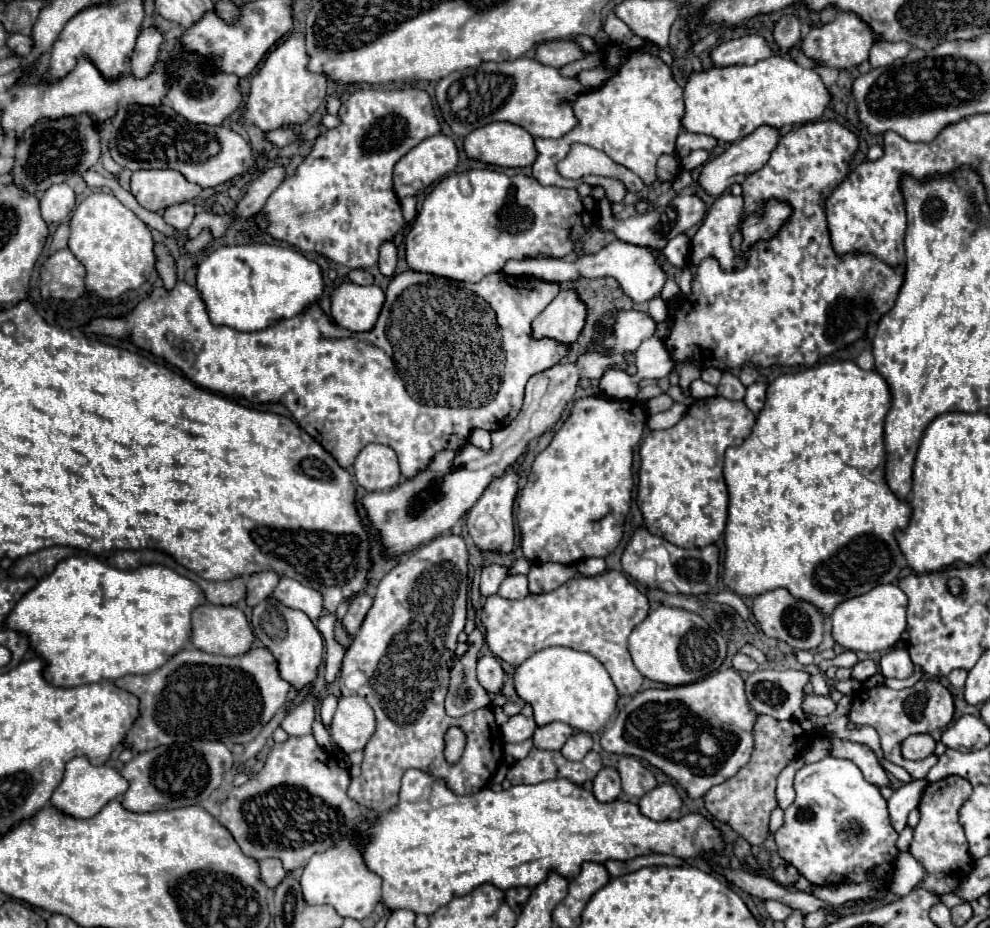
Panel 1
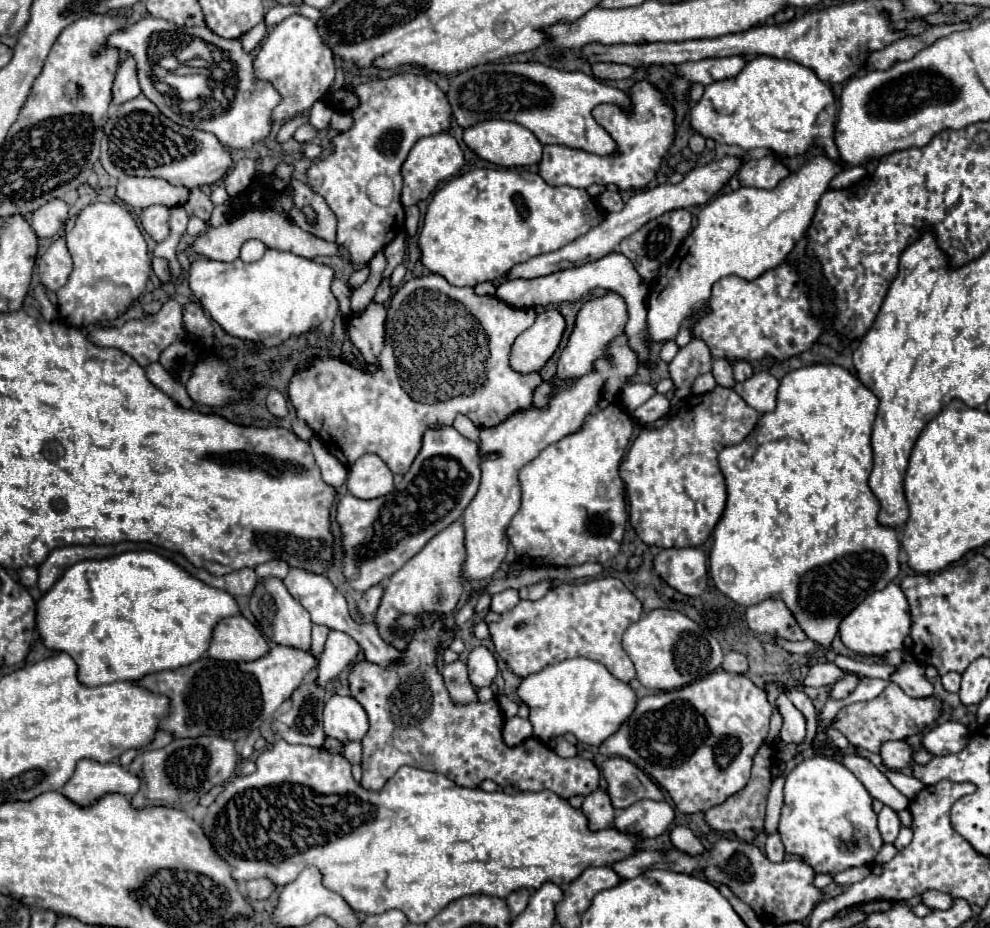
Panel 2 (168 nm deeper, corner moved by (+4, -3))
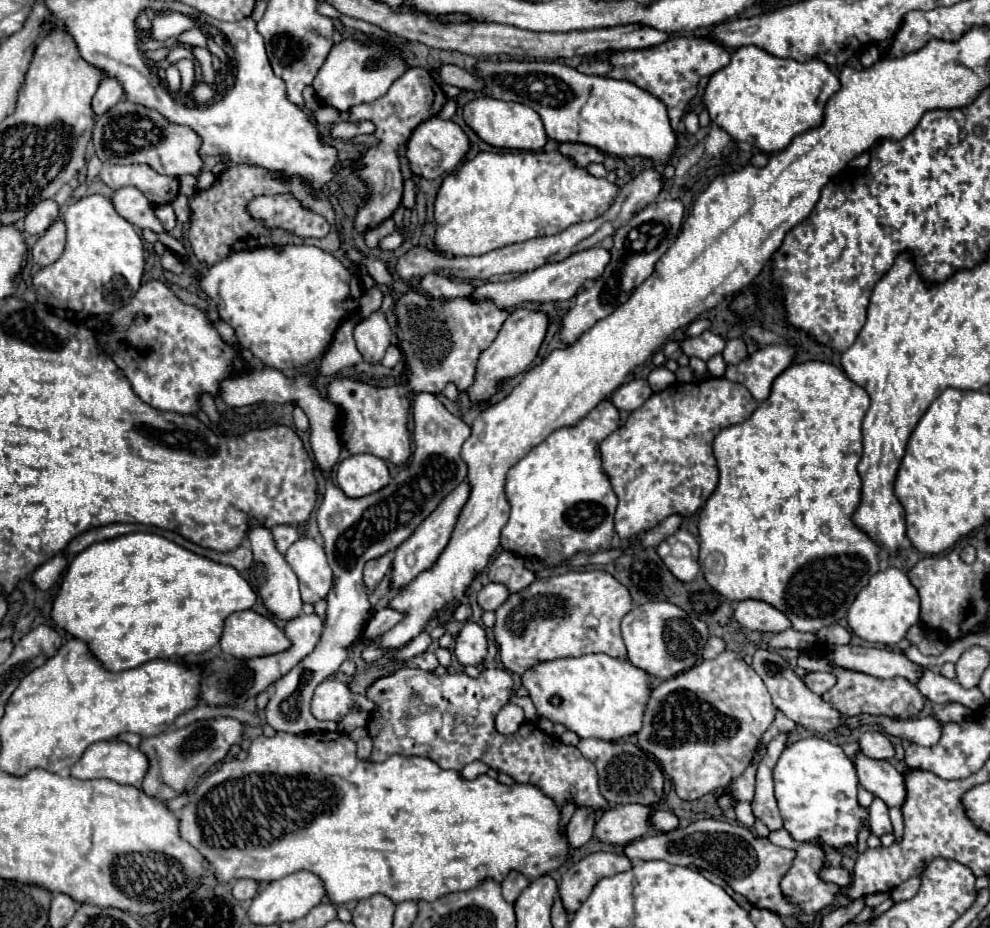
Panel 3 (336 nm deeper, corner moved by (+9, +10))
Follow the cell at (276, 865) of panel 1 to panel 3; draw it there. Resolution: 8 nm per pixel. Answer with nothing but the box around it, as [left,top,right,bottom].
[233,878,257,900]

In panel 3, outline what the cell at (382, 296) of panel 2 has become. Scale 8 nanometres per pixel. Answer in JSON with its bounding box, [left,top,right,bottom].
[359,286,383,316]

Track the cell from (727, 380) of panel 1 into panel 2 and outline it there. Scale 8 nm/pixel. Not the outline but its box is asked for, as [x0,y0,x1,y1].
[712,359,734,387]

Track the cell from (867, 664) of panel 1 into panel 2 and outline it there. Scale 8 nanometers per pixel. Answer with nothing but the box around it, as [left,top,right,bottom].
[828,675,860,699]

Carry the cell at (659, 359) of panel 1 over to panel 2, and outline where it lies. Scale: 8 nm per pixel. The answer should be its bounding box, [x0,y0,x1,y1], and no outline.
[496,253,648,363]

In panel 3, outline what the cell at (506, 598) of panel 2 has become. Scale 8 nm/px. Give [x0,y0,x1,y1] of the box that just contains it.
[477,582,509,610]

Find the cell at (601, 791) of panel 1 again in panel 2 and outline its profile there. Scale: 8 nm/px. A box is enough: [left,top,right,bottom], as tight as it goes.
[582,789,614,831]

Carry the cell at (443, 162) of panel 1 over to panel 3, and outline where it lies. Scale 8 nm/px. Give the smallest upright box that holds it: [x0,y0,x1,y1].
[407,116,469,180]

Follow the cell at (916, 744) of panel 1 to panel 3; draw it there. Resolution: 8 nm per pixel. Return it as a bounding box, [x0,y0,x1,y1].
[859,730,895,760]

